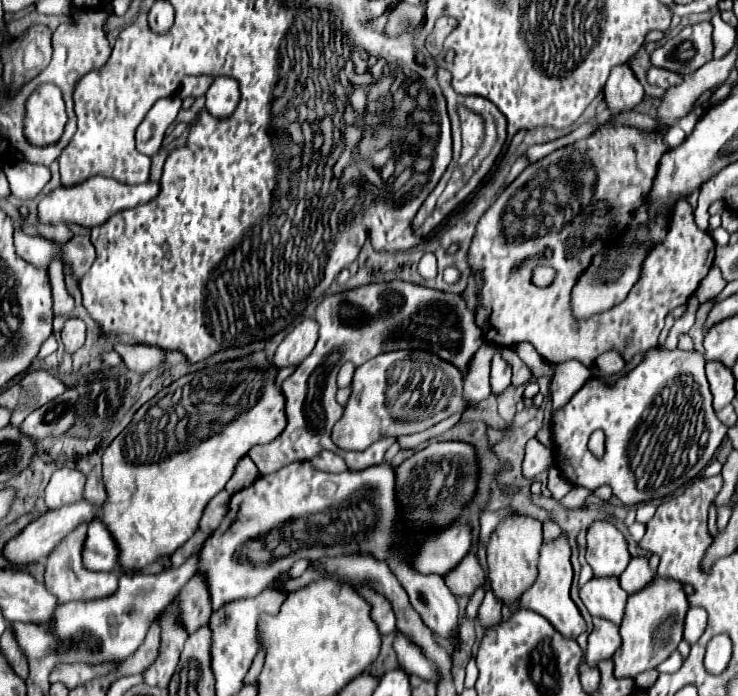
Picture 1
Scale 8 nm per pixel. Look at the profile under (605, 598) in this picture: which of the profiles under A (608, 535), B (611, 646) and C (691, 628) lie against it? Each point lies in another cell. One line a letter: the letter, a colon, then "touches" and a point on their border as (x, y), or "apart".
A: touches (606, 576)
B: touches (606, 620)
C: apart

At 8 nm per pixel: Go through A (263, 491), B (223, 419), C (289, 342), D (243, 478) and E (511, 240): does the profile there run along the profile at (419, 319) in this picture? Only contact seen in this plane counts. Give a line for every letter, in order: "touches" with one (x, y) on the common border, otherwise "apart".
A: touches (283, 466)
B: touches (281, 430)
C: touches (315, 342)
D: touches (254, 463)
E: touches (473, 315)

